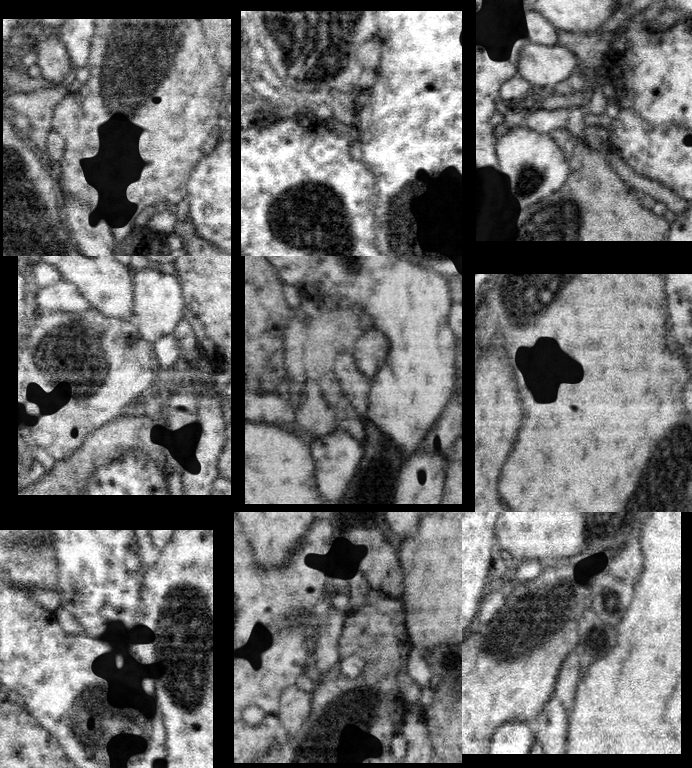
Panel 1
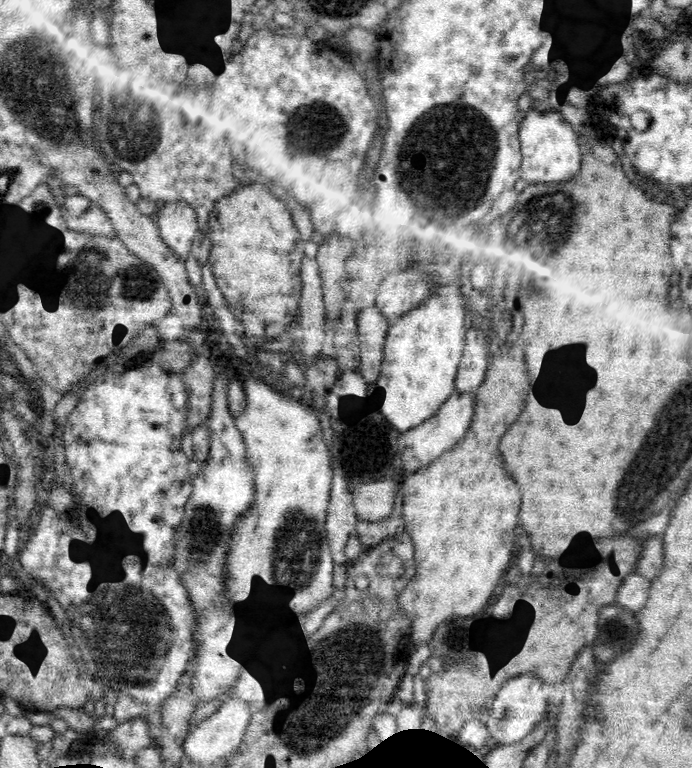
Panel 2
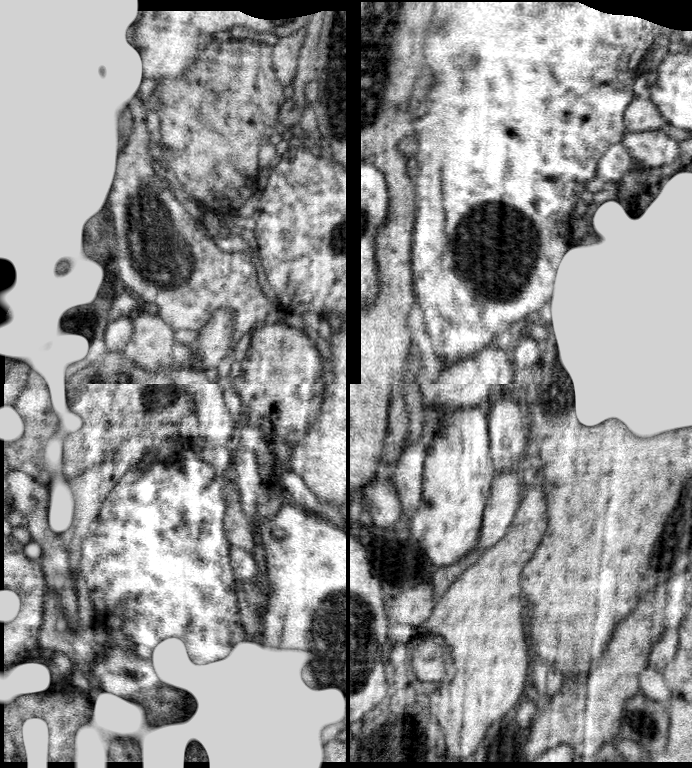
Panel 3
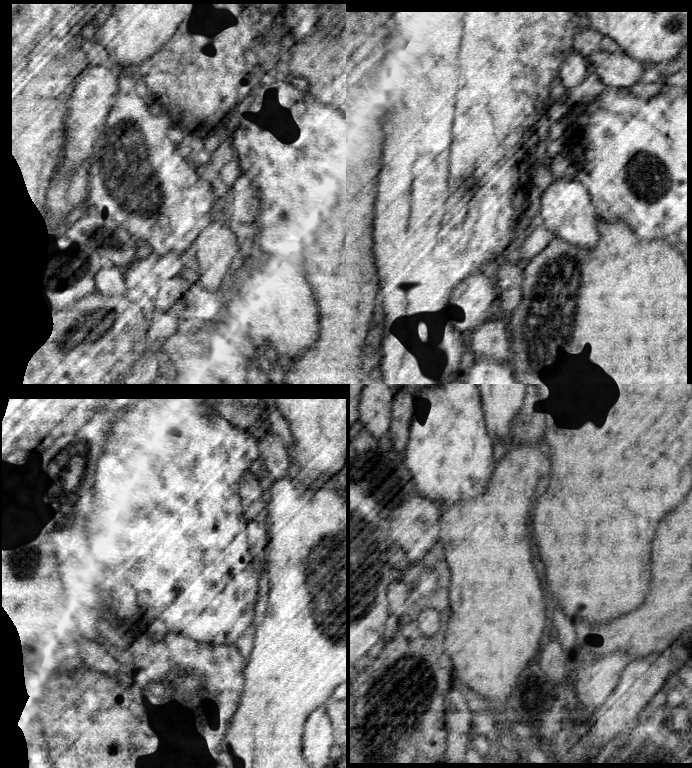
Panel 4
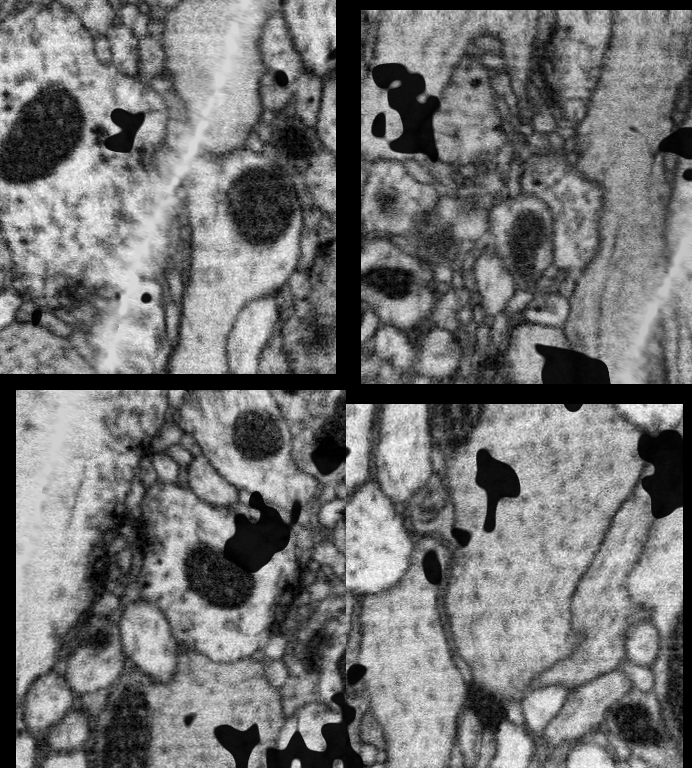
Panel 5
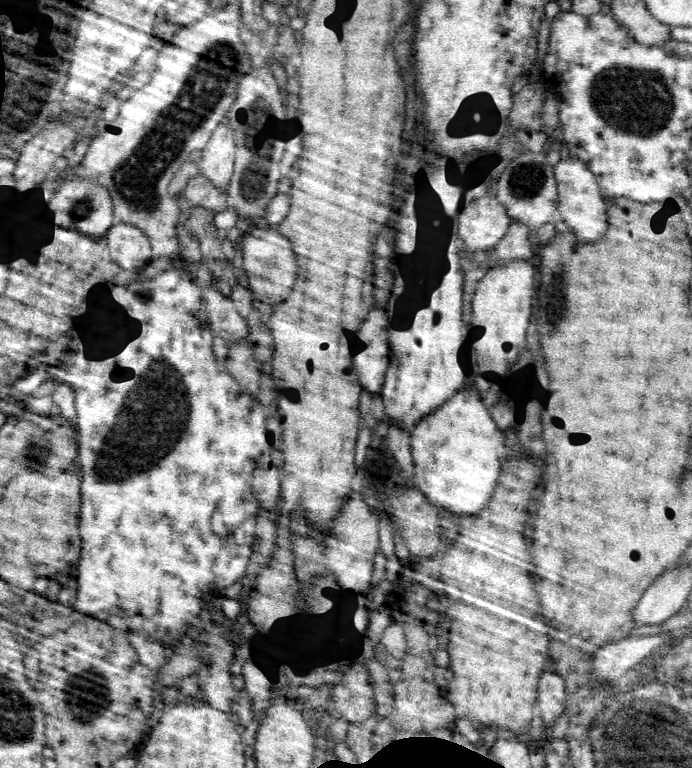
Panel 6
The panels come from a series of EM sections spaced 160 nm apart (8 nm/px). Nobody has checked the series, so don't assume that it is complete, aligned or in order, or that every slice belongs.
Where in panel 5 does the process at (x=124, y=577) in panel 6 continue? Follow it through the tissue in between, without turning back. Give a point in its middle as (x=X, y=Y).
(x=82, y=207)

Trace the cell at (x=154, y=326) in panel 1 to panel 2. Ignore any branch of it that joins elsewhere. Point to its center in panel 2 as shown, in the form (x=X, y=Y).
(x=178, y=222)

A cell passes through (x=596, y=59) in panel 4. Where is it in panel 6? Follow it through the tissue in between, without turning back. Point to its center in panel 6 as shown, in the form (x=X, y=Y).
(x=628, y=7)

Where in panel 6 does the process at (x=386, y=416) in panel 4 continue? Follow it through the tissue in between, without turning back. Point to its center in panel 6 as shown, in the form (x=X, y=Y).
(x=373, y=349)

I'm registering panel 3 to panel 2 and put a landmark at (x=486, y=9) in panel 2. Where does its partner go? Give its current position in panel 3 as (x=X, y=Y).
(x=531, y=118)

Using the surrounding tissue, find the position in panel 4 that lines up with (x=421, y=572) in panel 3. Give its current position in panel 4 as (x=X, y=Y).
(x=418, y=489)

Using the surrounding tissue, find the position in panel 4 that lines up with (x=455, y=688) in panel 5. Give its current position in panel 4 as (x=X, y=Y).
(x=535, y=637)

